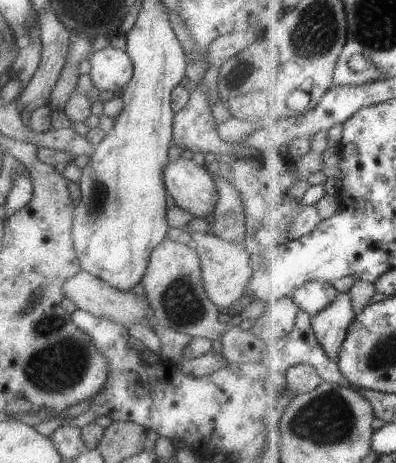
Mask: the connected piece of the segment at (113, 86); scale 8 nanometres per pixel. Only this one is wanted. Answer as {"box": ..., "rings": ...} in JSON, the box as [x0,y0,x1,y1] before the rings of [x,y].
{"box":[88,46,132,95],"rings":[[[108,46],[91,53],[88,60],[91,65],[88,77],[91,79],[93,87],[99,92],[102,90],[111,91],[113,95],[119,95],[123,85],[126,85],[127,81],[131,79],[132,62],[125,51]]]}

